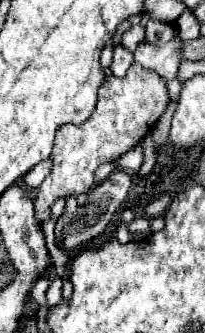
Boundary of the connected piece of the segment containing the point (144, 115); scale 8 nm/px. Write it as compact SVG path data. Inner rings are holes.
M133 62L124 78L109 76L98 90L94 114L82 124L65 124L55 135L50 158L54 160L50 176L38 188L34 200L36 218L40 222L50 218L50 206L56 198L78 198L88 194L94 184L94 172L104 162L118 160L120 154L136 146L160 120L170 102L168 84L154 70L146 70L139 63Z

